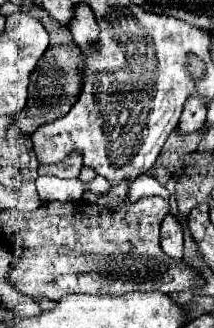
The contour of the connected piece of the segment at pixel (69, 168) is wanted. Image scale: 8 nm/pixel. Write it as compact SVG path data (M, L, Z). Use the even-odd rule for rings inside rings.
M72 153L72 157L66 157L66 161L56 165L40 165L38 175L54 175L60 179L78 178L83 166L82 156L79 153Z

